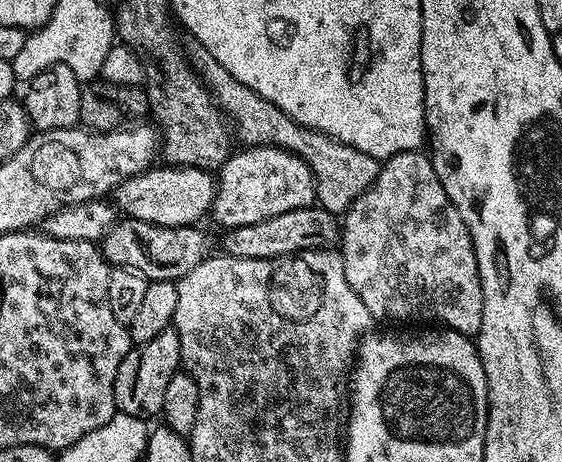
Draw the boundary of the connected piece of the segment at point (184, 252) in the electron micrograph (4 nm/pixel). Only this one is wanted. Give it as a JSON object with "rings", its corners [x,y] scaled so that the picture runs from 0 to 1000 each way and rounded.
{"rings":[[[212,476],[178,524],[181,556],[206,582],[233,582],[262,608],[308,608],[335,595],[375,545],[374,522],[345,487],[292,491],[262,478]]]}

